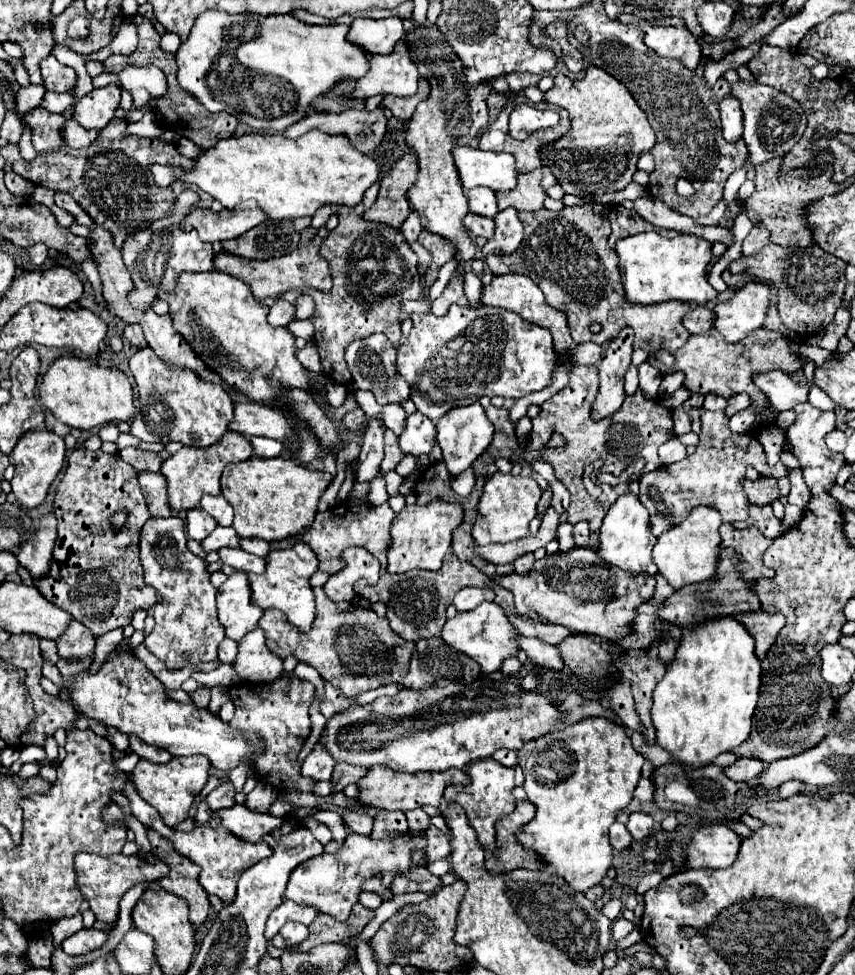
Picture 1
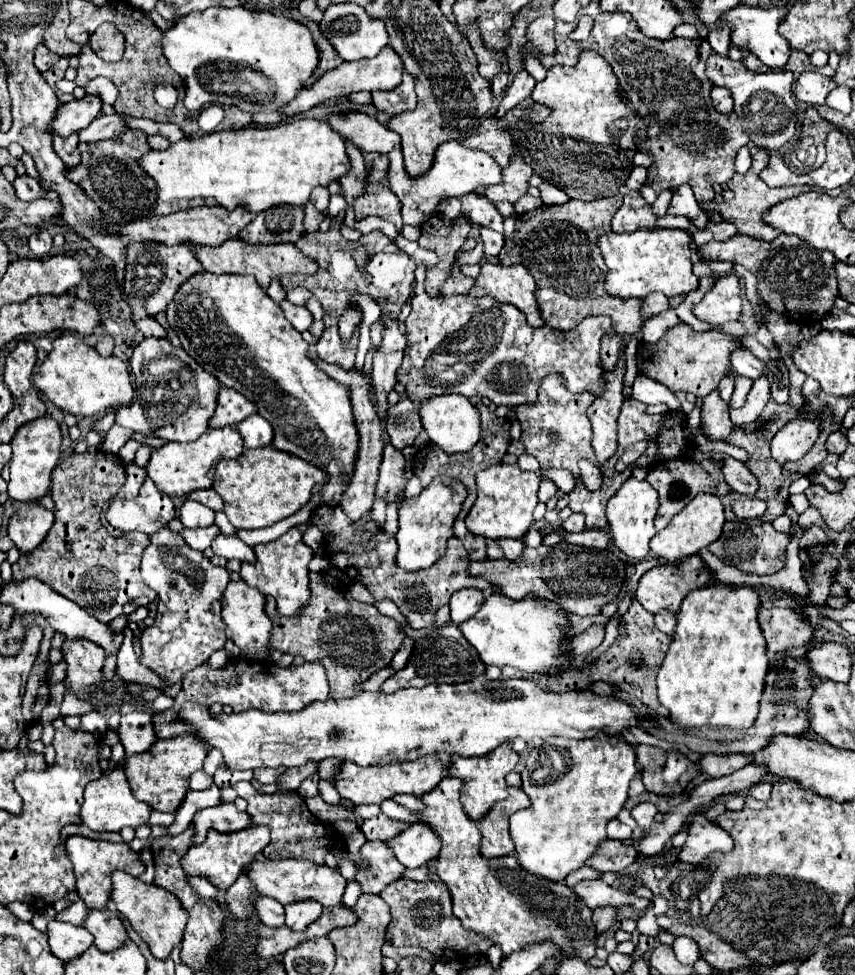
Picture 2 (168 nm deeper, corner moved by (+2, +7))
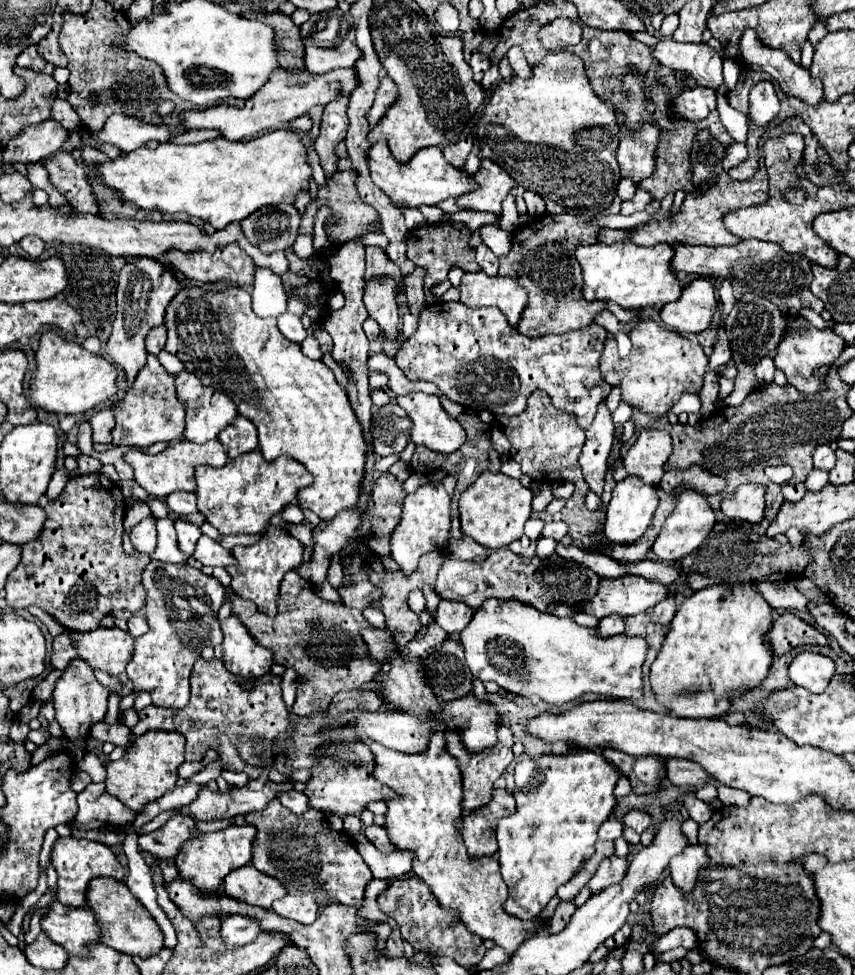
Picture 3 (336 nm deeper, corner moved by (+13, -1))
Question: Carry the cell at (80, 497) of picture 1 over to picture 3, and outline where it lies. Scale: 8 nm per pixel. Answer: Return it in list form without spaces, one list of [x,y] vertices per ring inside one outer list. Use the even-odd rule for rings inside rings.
[[[100,472],[72,476],[60,496],[46,504],[46,522],[40,538],[22,548],[20,564],[10,572],[6,580],[6,602],[14,610],[28,606],[40,606],[50,616],[54,616],[64,628],[70,630],[92,630],[100,620],[114,610],[128,610],[138,614],[144,608],[144,588],[140,574],[148,564],[150,556],[140,552],[126,554],[122,550],[122,520],[124,520],[124,496],[120,486],[114,484]]]

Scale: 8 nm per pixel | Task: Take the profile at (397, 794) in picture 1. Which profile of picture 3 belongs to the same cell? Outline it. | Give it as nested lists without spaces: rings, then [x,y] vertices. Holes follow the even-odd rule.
[[[362,742],[330,744],[324,750],[324,756],[320,756],[320,758],[322,758],[320,764],[316,768],[312,768],[312,778],[304,790],[304,794],[308,796],[310,806],[314,810],[328,810],[338,816],[348,816],[348,814],[358,816],[372,800],[396,798],[396,794],[392,794],[388,786],[380,784],[374,778],[376,760],[370,754],[370,748],[366,744],[362,744]]]

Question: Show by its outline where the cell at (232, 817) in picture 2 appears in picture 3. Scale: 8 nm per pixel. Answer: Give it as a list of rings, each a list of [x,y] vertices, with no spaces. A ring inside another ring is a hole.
[[[176,814],[160,830],[140,834],[138,836],[138,846],[144,852],[160,856],[160,860],[170,860],[170,858],[178,856],[184,842],[188,842],[196,836],[200,836],[196,832],[196,820],[192,820],[192,816]]]

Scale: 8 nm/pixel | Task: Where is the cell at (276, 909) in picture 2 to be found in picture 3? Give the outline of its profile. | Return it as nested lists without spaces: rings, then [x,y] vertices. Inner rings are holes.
[[[228,916],[222,920],[222,936],[228,948],[244,946],[256,940],[260,934],[260,920],[248,918],[248,916]]]

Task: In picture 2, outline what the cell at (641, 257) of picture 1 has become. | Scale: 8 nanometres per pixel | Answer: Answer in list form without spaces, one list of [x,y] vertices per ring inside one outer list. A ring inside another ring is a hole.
[[[635,230],[631,234],[611,232],[599,240],[601,256],[607,264],[605,290],[619,298],[645,298],[649,292],[683,296],[699,286],[691,272],[691,234],[685,230]]]

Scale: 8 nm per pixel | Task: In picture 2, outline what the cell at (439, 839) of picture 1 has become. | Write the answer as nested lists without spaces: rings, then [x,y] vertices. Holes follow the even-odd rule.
[[[411,824],[405,832],[385,844],[407,868],[423,866],[435,858],[435,852],[439,852],[439,836],[435,836],[431,828],[423,828],[423,824]]]

